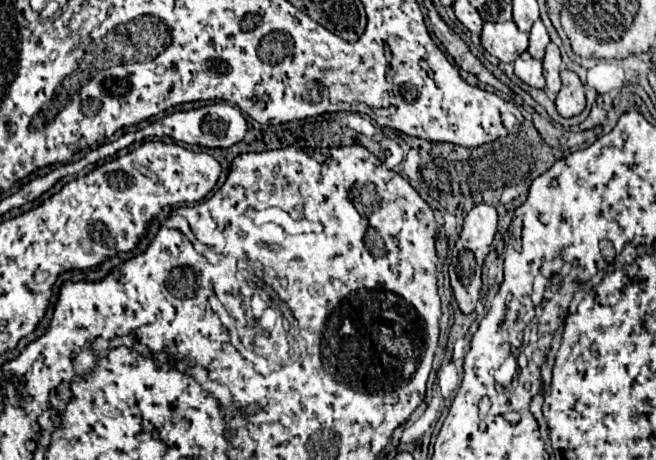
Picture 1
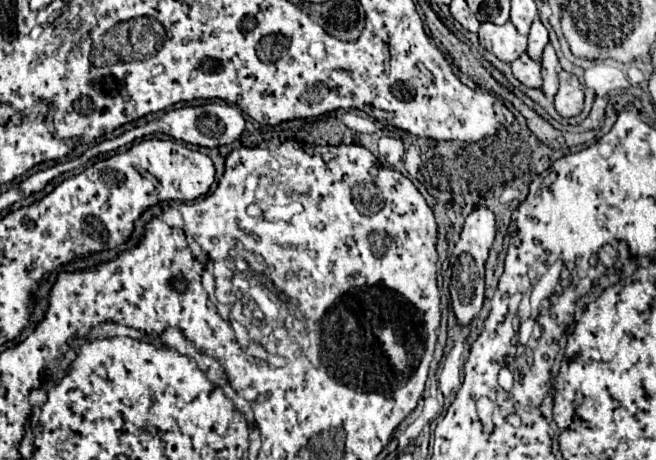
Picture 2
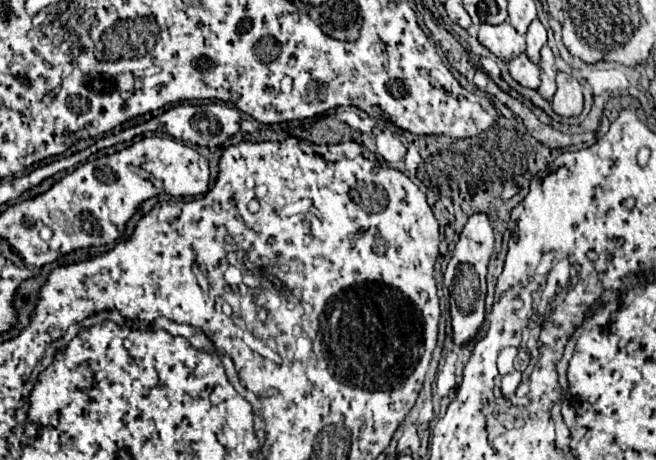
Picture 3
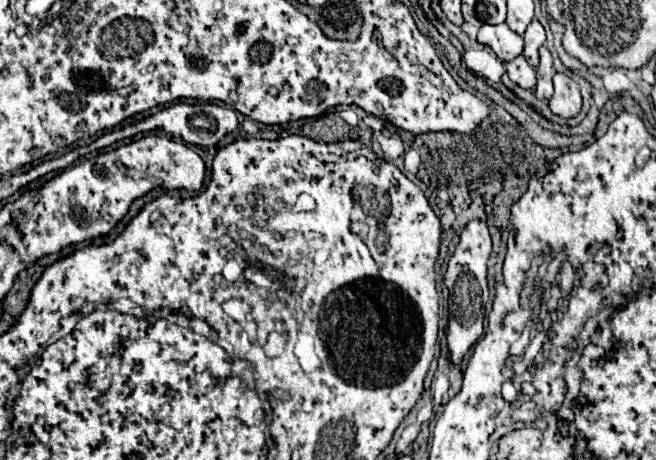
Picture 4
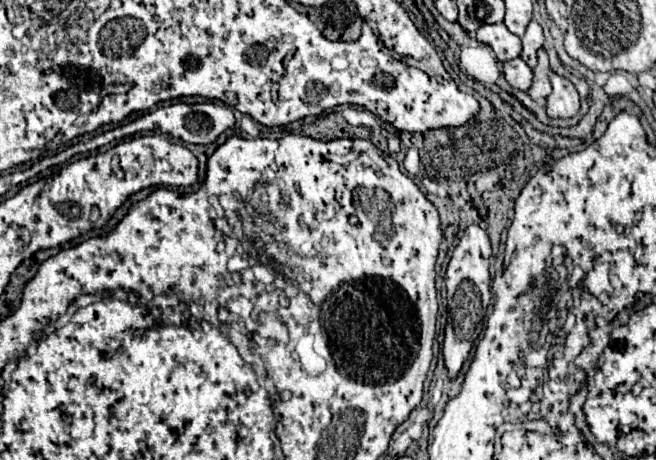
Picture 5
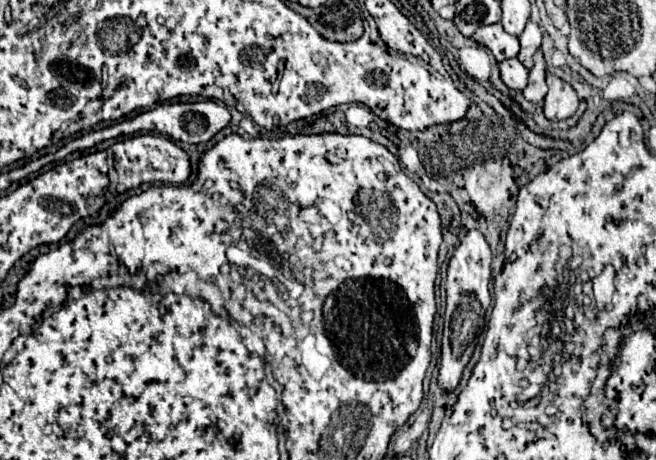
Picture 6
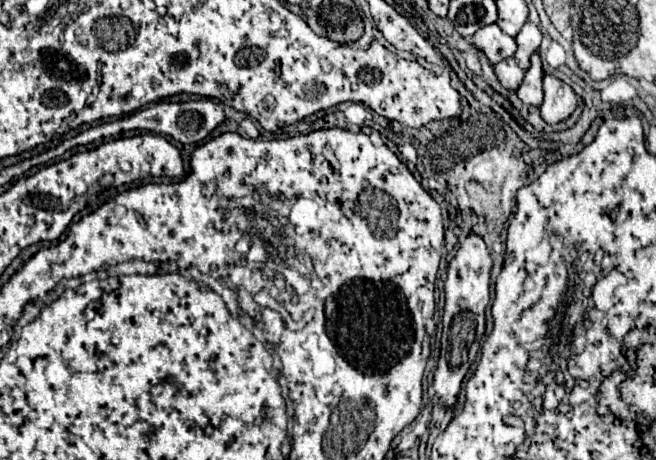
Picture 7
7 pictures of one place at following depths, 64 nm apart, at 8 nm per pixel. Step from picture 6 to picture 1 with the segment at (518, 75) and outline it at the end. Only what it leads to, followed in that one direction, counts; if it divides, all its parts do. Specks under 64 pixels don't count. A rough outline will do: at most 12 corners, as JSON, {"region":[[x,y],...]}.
{"region":[[528,52],[514,62],[514,74],[532,88],[544,88],[542,62]]}

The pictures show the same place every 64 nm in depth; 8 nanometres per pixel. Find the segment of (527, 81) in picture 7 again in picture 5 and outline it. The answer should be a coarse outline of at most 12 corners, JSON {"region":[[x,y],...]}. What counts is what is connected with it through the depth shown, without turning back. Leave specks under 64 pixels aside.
{"region":[[544,48],[538,50],[538,64],[528,96],[544,100],[552,90],[548,80],[550,64]]}

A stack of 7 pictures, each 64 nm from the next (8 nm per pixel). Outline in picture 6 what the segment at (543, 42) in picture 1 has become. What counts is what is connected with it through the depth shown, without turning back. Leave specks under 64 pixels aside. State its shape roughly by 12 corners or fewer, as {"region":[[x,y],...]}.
{"region":[[528,22],[518,36],[516,58],[530,70],[532,56],[542,44],[542,30]]}

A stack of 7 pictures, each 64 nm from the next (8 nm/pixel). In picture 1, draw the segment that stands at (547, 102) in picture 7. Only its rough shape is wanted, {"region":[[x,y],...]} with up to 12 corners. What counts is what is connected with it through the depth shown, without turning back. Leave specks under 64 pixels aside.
{"region":[[562,70],[558,114],[580,114],[586,106],[578,74]]}

